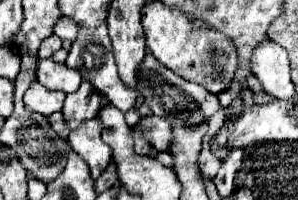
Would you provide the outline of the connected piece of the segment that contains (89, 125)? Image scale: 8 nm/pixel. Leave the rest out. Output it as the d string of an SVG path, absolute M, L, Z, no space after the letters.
M97 117L83 121L77 131L71 131L69 143L87 161L93 179L97 179L111 163L111 147L107 147L101 139L101 125Z

